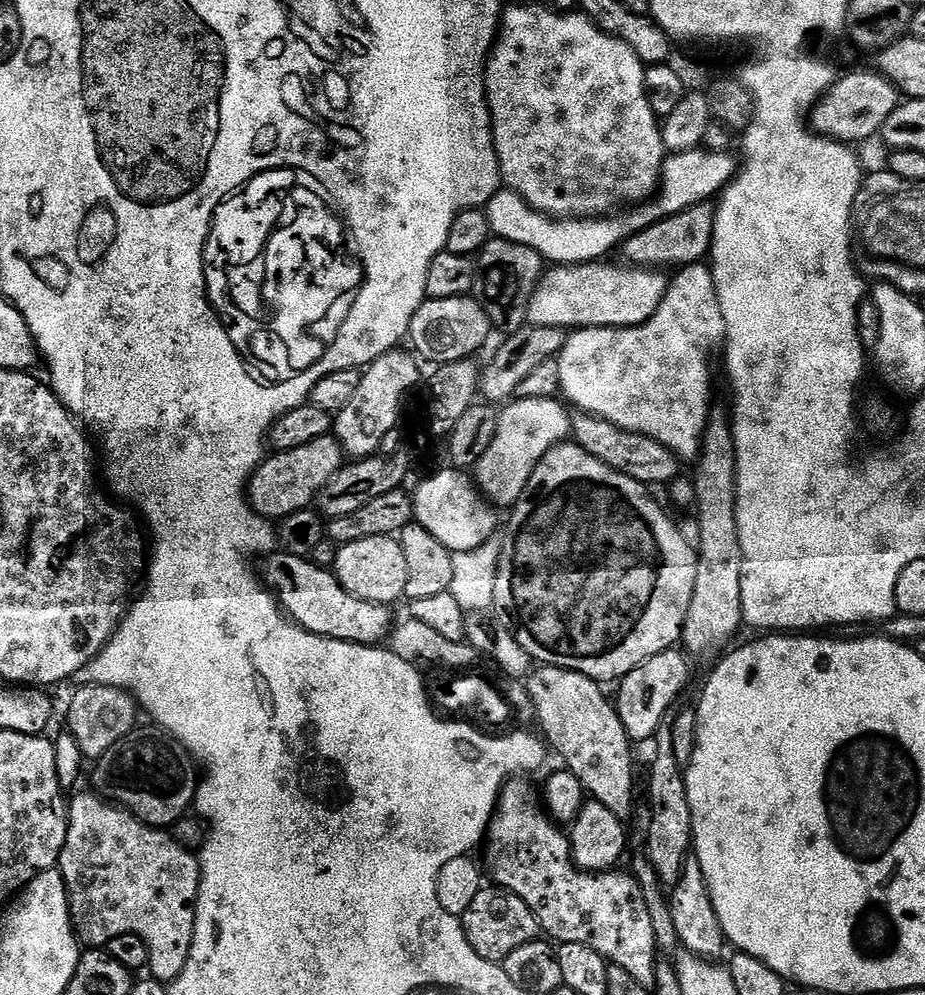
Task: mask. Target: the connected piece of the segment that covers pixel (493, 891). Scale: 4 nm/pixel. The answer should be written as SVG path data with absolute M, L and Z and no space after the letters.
M499 886L481 887L479 894L474 897L474 903L462 917L462 923L466 942L474 946L474 954L498 965L503 965L513 950L518 950L518 946L526 946L526 942L534 942L542 936L534 910L530 910L530 906L526 906L518 894Z

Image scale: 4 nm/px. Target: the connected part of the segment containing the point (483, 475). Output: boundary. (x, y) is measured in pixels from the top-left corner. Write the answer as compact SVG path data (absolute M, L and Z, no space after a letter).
M546 398L513 399L503 411L499 413L494 442L486 446L486 454L482 454L476 464L474 483L493 505L512 506L522 490L526 490L526 482L530 482L530 474L534 474L538 462L542 462L550 449L557 448L569 439L570 412L559 399Z

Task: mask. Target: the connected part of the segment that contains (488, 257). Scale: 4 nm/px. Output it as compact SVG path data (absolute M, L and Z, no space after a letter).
M492 238L480 249L475 265L474 298L490 318L493 329L500 331L501 328L504 334L511 334L525 327L528 318L528 303L534 294L536 284L546 271L546 262L543 258L534 250L530 250L530 246L522 246L518 242Z

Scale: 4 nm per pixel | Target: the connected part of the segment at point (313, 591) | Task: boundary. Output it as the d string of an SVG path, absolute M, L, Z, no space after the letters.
M272 554L263 561L264 572L262 571L262 583L269 592L276 598L285 616L295 622L300 628L304 628L310 634L330 638L331 640L341 640L351 644L371 644L379 645L381 642L389 639L390 633L394 627L392 620L393 609L387 604L375 604L366 602L362 598L354 598L338 582L335 571L320 568L314 565L305 557L296 557L287 554Z

